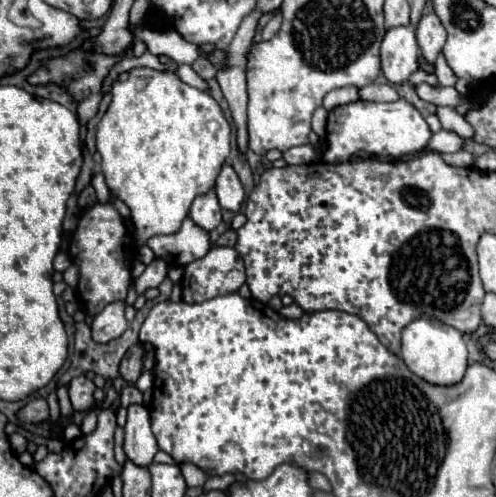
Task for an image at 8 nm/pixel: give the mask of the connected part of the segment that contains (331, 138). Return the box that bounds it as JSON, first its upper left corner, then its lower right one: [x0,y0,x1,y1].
[323,98,431,162]

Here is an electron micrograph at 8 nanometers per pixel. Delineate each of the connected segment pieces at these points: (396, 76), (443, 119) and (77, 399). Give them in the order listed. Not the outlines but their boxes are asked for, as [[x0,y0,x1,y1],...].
[[381,26,419,84],[437,106,473,140],[69,376,96,412]]

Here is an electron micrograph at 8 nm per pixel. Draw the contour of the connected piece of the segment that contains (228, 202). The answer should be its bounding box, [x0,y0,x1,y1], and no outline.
[215,164,245,212]

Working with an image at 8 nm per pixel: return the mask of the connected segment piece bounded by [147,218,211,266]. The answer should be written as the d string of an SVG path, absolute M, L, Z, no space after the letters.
M185 218L179 232L169 236L153 236L147 246L169 266L187 266L203 258L209 252L211 244L209 232L195 226L191 218Z

